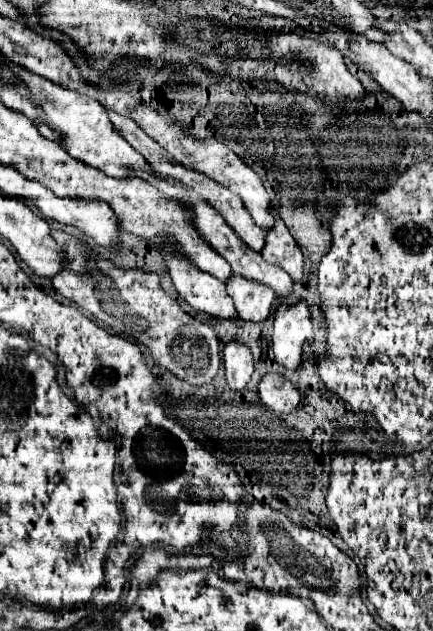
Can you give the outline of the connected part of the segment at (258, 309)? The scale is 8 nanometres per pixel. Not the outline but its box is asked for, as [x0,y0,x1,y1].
[227,275,275,323]

